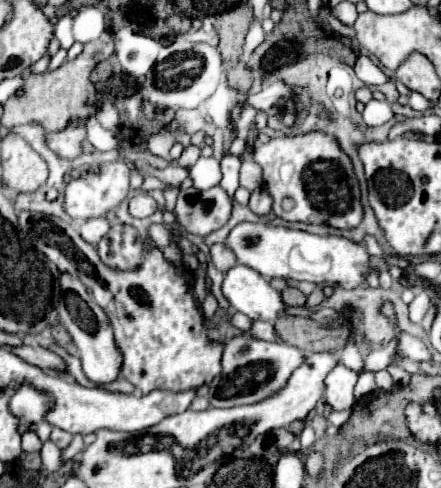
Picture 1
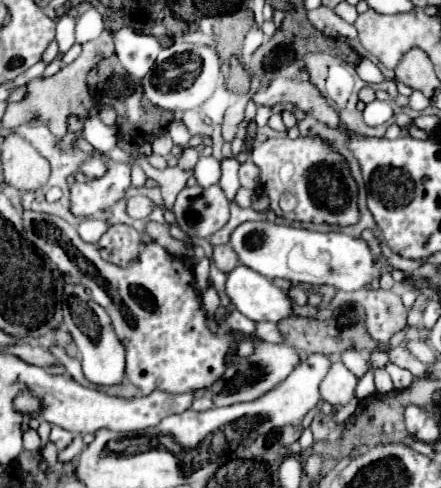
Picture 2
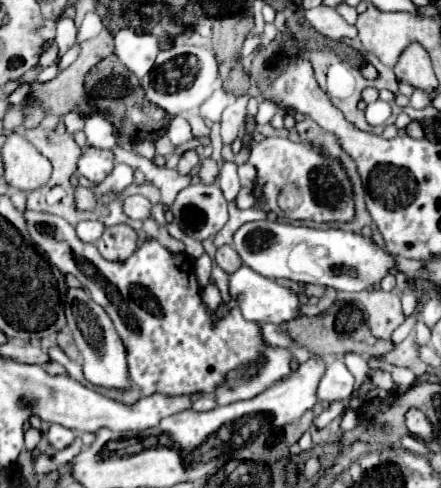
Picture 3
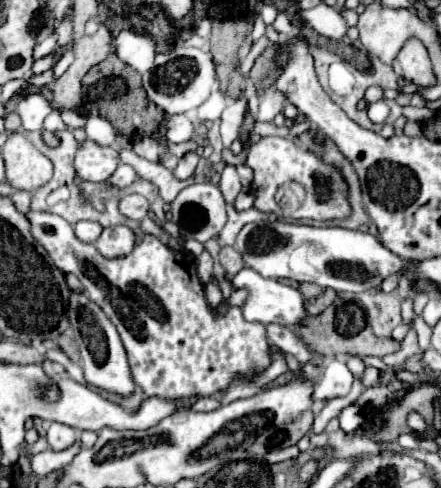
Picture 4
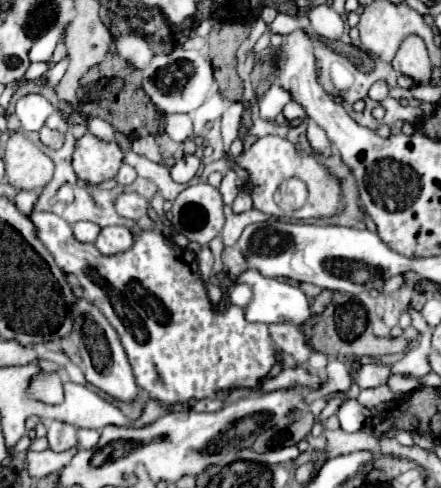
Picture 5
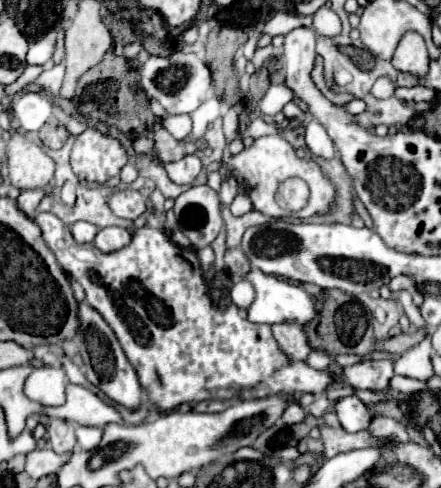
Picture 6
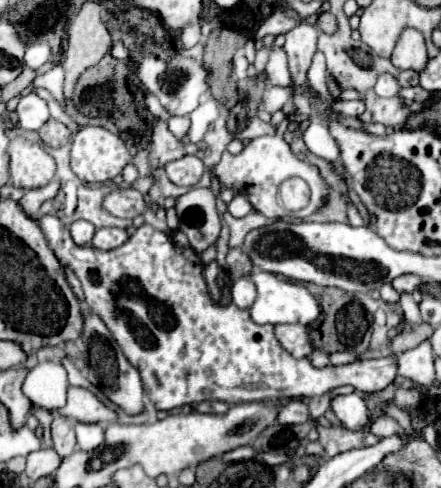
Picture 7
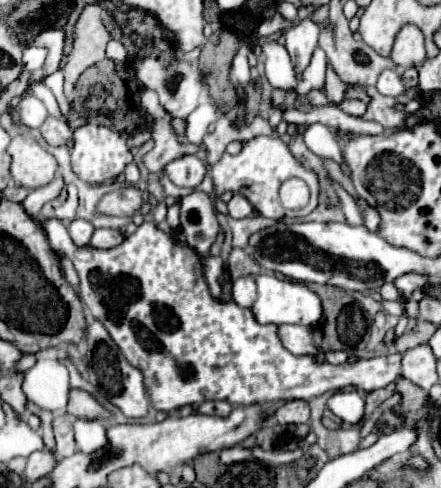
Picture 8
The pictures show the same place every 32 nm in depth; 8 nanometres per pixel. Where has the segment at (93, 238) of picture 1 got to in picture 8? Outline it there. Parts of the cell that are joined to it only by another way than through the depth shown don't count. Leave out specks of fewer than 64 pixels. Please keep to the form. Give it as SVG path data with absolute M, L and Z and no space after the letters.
M74 220L68 226L68 232L70 232L70 238L74 240L76 246L86 246L90 242L90 238L92 238L94 226L88 220Z

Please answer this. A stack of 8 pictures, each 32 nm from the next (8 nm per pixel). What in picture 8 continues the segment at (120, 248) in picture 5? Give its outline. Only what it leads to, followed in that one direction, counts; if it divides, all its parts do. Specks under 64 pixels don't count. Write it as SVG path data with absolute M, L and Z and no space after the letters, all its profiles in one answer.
M98 228L98 230L92 234L90 246L94 246L94 248L102 248L102 250L108 250L108 248L118 246L124 238L126 238L126 236L124 236L124 232L120 232L120 230Z

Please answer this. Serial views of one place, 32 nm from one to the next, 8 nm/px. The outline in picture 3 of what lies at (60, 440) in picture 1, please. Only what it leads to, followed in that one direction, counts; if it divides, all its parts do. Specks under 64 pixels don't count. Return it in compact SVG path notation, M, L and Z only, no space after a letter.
M52 424L50 430L48 430L48 442L56 448L56 450L62 450L66 446L70 446L74 442L76 434L64 426L58 426L58 424Z

